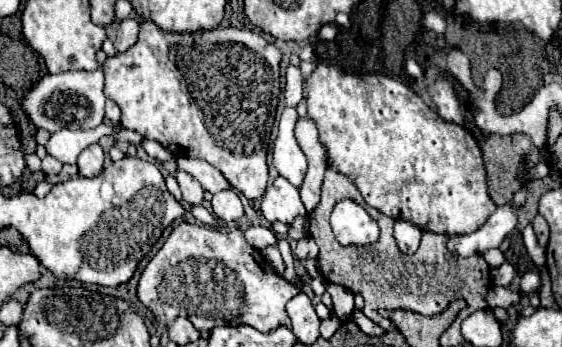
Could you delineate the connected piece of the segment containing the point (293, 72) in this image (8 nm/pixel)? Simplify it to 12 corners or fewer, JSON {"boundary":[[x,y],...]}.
{"boundary":[[293,64],[285,72],[285,104],[297,106],[303,92],[301,70]]}

